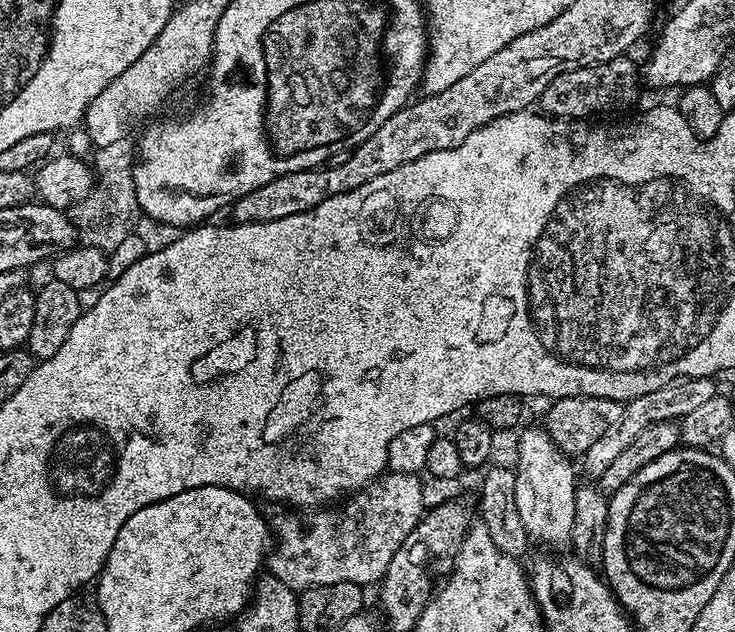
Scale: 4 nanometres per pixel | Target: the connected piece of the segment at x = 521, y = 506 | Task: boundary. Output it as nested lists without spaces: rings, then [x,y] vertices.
[[[547,427],[528,428],[520,436],[516,444],[516,464],[514,463],[514,502],[518,506],[518,515],[522,517],[522,526],[526,526],[529,541],[549,544],[549,549],[564,550],[572,543],[574,530],[574,498],[578,481],[572,469],[573,461],[561,452],[560,448],[548,436]]]

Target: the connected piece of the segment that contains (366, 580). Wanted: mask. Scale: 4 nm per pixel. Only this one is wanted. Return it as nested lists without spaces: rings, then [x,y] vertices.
[[[388,472],[367,488],[349,495],[339,506],[317,511],[305,528],[296,520],[286,521],[276,549],[274,544],[266,560],[267,567],[272,567],[271,575],[297,590],[330,582],[354,582],[361,586],[380,582],[390,560],[426,511],[420,479],[417,474]]]

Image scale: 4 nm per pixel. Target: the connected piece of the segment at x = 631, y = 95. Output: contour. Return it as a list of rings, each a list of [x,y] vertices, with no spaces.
[[[625,54],[608,63],[580,67],[558,75],[540,96],[539,109],[553,119],[579,120],[578,118],[618,112],[630,107],[637,100],[640,88],[642,89],[639,67],[630,59],[632,58]]]

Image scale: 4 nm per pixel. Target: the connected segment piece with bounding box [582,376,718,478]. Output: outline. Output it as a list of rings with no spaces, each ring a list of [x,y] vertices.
[[[706,376],[693,380],[680,378],[653,392],[642,392],[638,398],[627,401],[624,404],[622,418],[618,418],[616,425],[602,438],[598,438],[598,442],[594,442],[594,446],[590,446],[590,450],[584,452],[582,463],[584,463],[585,474],[592,478],[606,474],[606,470],[613,464],[614,458],[618,458],[618,454],[622,454],[622,450],[626,450],[626,446],[630,446],[630,442],[634,442],[634,438],[638,438],[638,434],[642,434],[642,430],[663,420],[678,422],[686,414],[692,413],[695,408],[701,407],[705,402],[710,402],[710,398],[718,395],[718,388],[714,381],[715,379]]]

